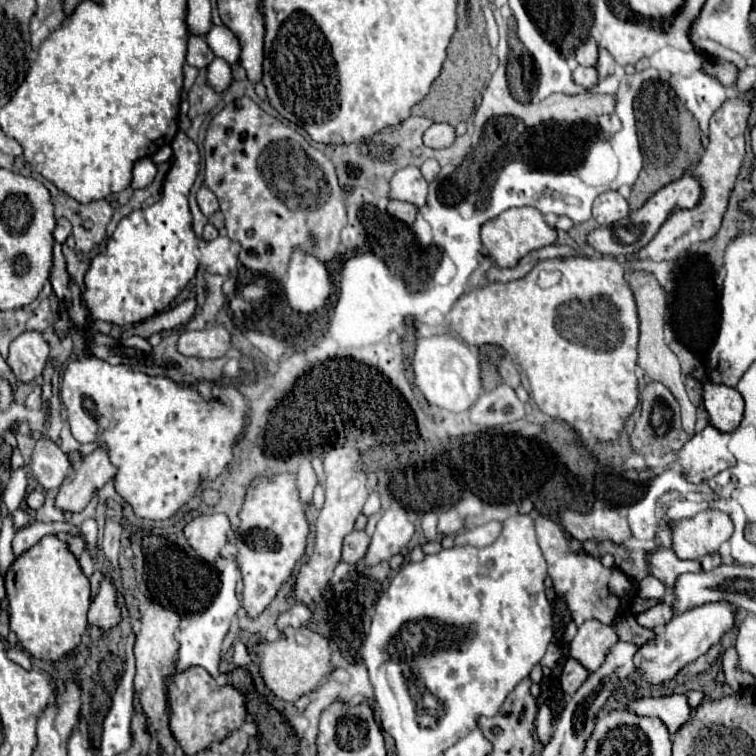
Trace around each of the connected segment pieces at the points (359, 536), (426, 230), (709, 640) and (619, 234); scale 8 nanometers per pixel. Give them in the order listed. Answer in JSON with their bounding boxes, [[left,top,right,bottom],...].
[[342,531,370,565],[414,207,434,247],[634,601,736,685],[588,173,702,259]]

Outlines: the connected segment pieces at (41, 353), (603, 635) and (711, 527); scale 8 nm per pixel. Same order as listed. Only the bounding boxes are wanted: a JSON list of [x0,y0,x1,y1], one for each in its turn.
[[8,331,48,383],[570,619,618,673],[672,509,734,559]]

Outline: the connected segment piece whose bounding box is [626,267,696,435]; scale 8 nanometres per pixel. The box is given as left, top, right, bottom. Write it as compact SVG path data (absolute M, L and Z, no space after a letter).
M628 267L626 269L626 279L628 279L628 285L632 287L632 293L634 293L634 299L636 299L636 311L638 311L638 319L640 319L638 367L644 371L646 377L650 377L652 381L660 381L662 385L666 385L672 391L672 395L676 397L676 401L680 403L680 409L682 409L682 427L684 427L686 433L692 435L694 425L696 425L696 407L692 405L692 401L686 395L678 357L664 343L664 325L666 325L666 311L668 311L666 291L660 287L660 283L656 281L656 277L650 271L644 271L644 269L638 269L638 267Z

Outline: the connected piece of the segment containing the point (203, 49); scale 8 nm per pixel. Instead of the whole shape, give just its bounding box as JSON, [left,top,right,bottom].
[186,35,214,69]

